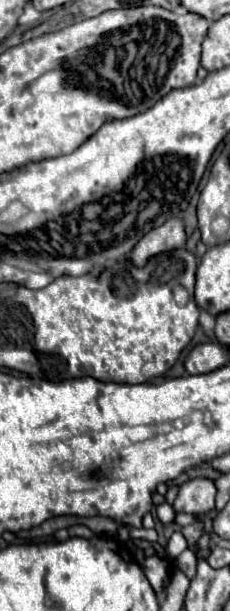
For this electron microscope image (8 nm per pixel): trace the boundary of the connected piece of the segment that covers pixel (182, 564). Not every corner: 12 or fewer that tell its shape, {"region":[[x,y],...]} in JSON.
{"region":[[187,548],[176,559],[190,580],[197,573],[194,551]]}

